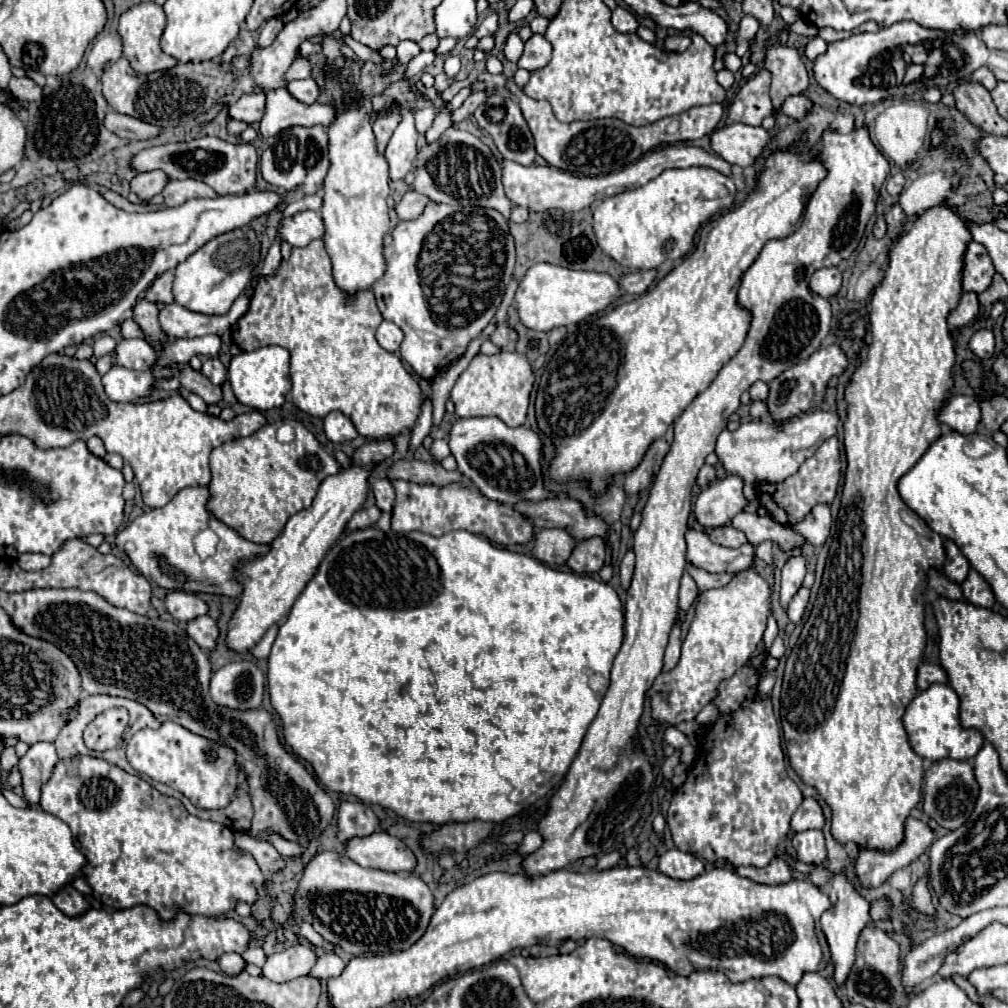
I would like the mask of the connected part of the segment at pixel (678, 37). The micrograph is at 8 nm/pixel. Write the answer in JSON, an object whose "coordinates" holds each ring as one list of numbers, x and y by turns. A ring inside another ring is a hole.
{"coordinates":[[675,34,675,36,665,40,665,48,669,52,683,52,683,50,689,48,689,44,691,44,691,38,685,36,685,34]]}

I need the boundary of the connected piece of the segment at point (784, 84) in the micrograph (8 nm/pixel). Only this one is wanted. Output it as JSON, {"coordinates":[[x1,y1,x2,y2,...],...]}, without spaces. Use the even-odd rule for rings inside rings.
{"coordinates":[[771,44,765,52,765,68,771,72,771,100,775,114,781,114,781,106,787,96,801,94,809,86,809,74,797,48,783,44]]}

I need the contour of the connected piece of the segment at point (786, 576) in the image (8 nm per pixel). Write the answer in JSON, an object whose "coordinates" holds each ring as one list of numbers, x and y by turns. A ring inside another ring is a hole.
{"coordinates":[[791,556,787,564,783,566,783,576,781,576,781,606,787,610,793,594,801,588,805,578,805,560,801,556]]}

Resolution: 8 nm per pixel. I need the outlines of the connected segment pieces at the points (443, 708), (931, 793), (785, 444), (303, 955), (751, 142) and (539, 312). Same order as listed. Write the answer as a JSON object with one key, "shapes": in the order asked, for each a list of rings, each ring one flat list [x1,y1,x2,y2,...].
{"shapes":[[[377,526,371,528,363,528,363,530,351,530,349,534,341,534,341,538,327,550,325,558,319,564,319,572,315,574,315,578,307,584,307,588,303,590,303,594,297,598,297,602,293,604,287,620,279,626,277,638,273,642,269,660,267,660,267,684,269,684,269,698,271,698,271,706,273,710,279,714,281,722,283,722,283,738,285,742,291,746,291,750,301,756,303,760,307,760,313,770,317,780,323,784,323,788,327,792,339,792,339,794,353,794,357,796,361,802,365,804,377,804,381,808,393,810,395,814,413,820,413,822,431,822,435,826,441,826,445,822,471,822,471,820,483,820,483,822,503,822,515,814,519,814,521,810,533,806,537,800,541,800,543,796,547,796,551,792,553,786,557,786,563,776,567,774,567,768,571,766,583,736,589,728,589,724,595,720,595,714,599,710,599,704,605,696,605,690,609,688,609,672,611,672,611,664,621,648,623,642,623,608,619,602,619,596,615,594,615,590,607,584,607,582,597,582,591,576,577,576,571,572,563,572,563,570,555,570,549,568,547,564,525,556,525,554,517,554,511,552,507,548,501,546,493,546,487,538,471,534,467,530,453,530,447,532,443,536,429,536,423,532,383,532]],[[937,760,925,772,925,788,923,788,923,810,929,818,933,818,939,826,947,830,955,830,957,826,965,824,973,806,977,802,979,786,973,774,973,766,967,760]],[[815,410,811,414,803,414,781,428,769,426,761,420,741,422,737,430,723,430,715,442,715,454,719,456,719,464,731,472,741,476,745,482,757,486,757,482,783,482,787,476,795,474,799,466,815,454,815,450,837,432,839,416,837,412]],[[295,944,271,954,263,966,263,976,273,982,287,982,309,974,315,962,317,956,307,944]],[[731,124,711,134,713,150,731,164,741,168,753,166,761,156,763,148,769,144,771,136,765,128,755,128,747,124]],[[545,262,531,266,515,292,521,322,531,330,541,332,581,322,587,316,605,310,617,298,619,298,619,284,613,276,585,270,569,270]]]}

